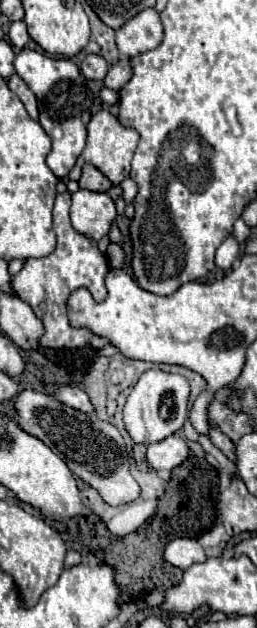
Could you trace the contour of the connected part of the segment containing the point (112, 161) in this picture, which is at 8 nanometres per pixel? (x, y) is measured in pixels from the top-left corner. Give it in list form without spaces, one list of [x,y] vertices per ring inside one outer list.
[[[101,110],[97,112],[89,126],[87,126],[87,146],[85,150],[81,152],[81,156],[77,158],[77,164],[73,166],[73,170],[69,172],[69,178],[71,180],[79,180],[81,176],[81,168],[83,164],[93,164],[103,176],[107,176],[111,180],[113,186],[119,186],[127,176],[129,176],[129,170],[131,170],[131,158],[133,158],[133,152],[137,148],[137,142],[139,142],[139,136],[137,132],[133,132],[131,128],[125,128],[119,124],[119,120],[107,112],[107,110]]]

